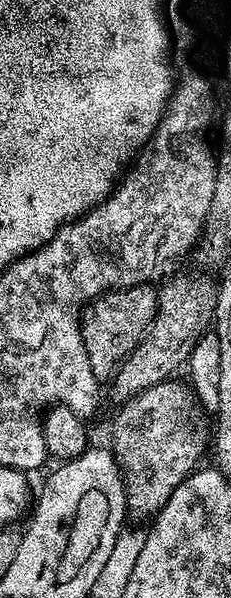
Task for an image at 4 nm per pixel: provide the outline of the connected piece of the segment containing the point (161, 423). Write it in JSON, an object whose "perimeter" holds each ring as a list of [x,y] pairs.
{"perimeter":[[[175,381],[157,384],[116,409],[109,449],[123,476],[127,513],[132,519],[154,519],[187,475],[195,473],[203,449],[209,446],[208,435],[203,435],[203,418],[195,414],[197,402],[192,391],[190,394]]]}

